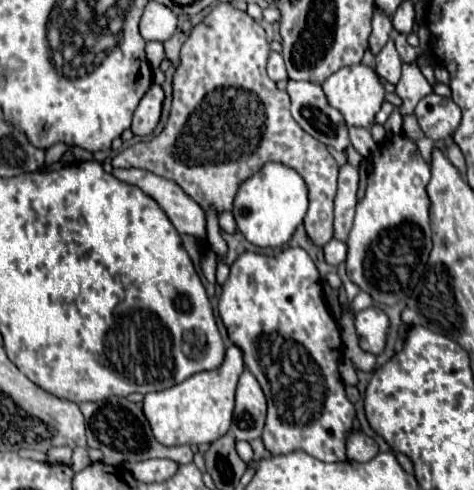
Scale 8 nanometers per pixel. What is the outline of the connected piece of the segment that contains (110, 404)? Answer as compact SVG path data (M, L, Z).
M112 396L102 402L84 402L80 404L80 410L86 418L86 438L88 438L88 448L98 448L102 450L104 464L118 466L120 462L140 462L148 458L172 458L178 464L190 464L192 462L192 450L190 446L174 446L174 448L164 448L162 444L156 444L156 438L152 436L150 424L142 412L142 408L126 398Z

